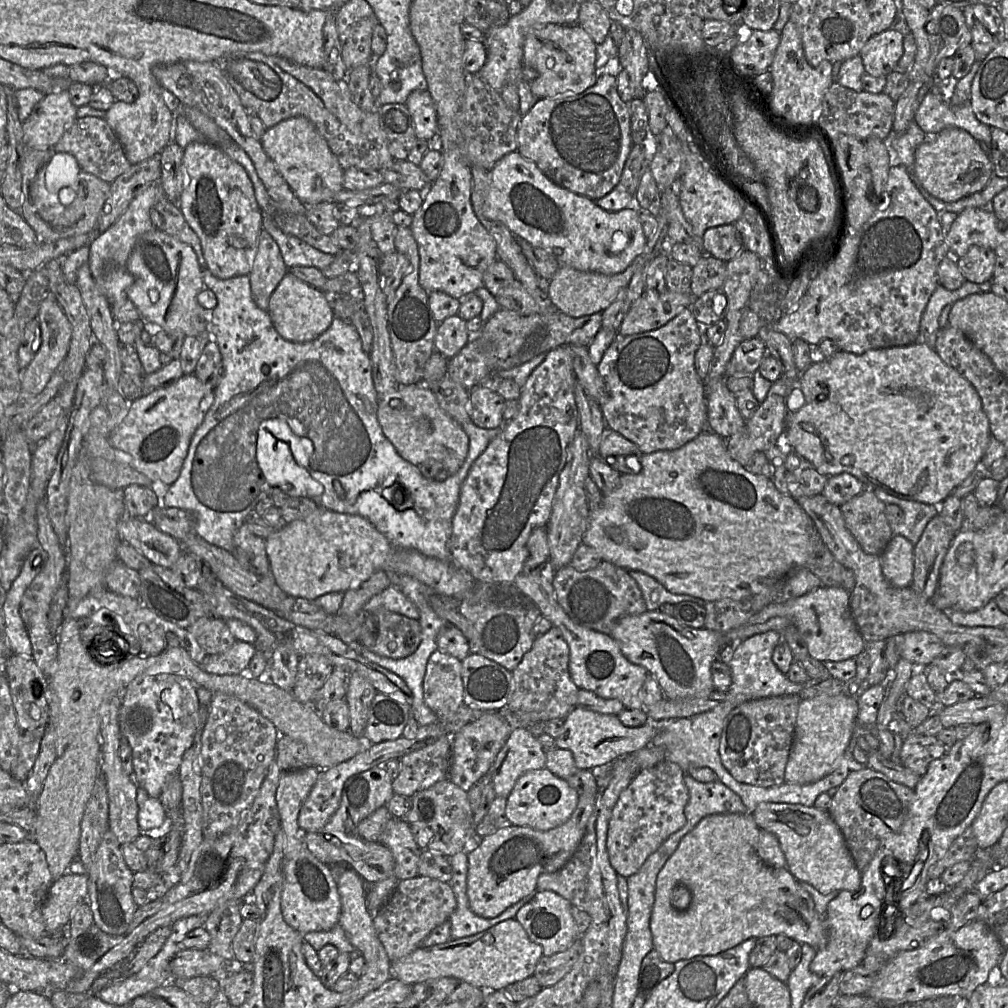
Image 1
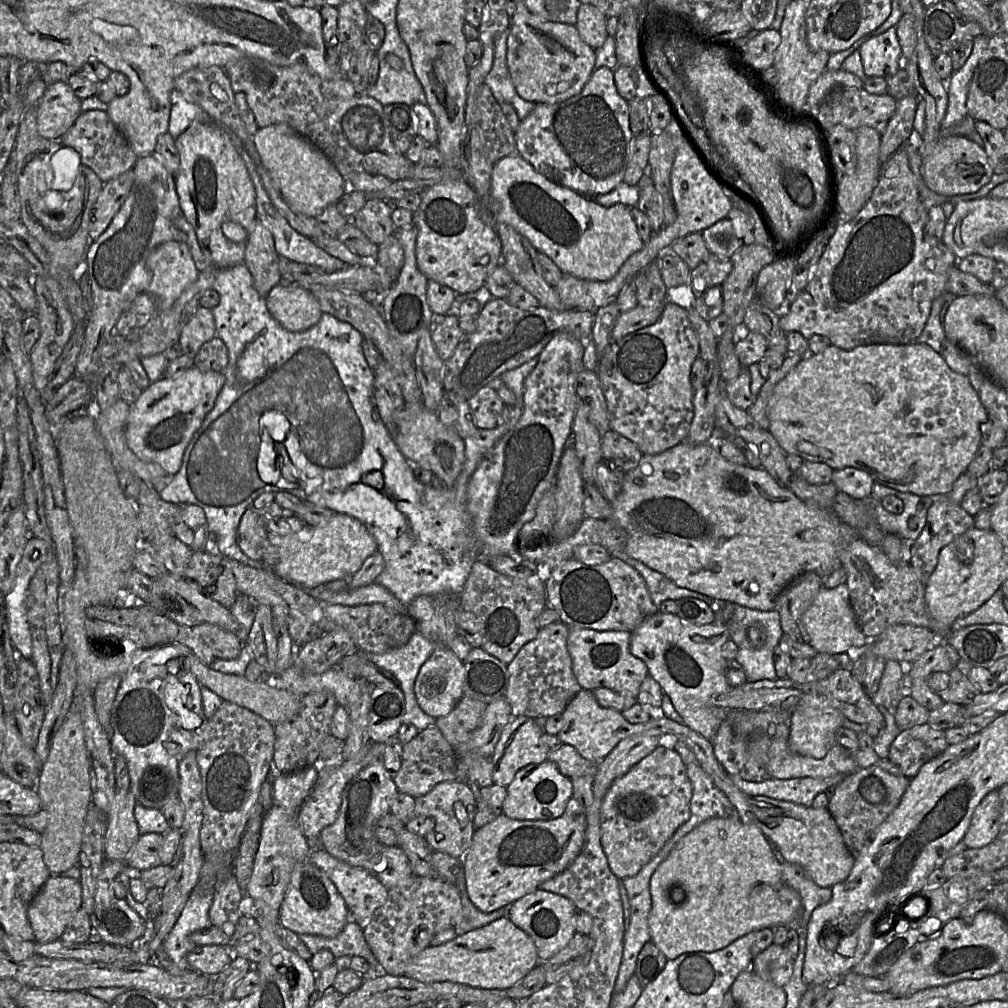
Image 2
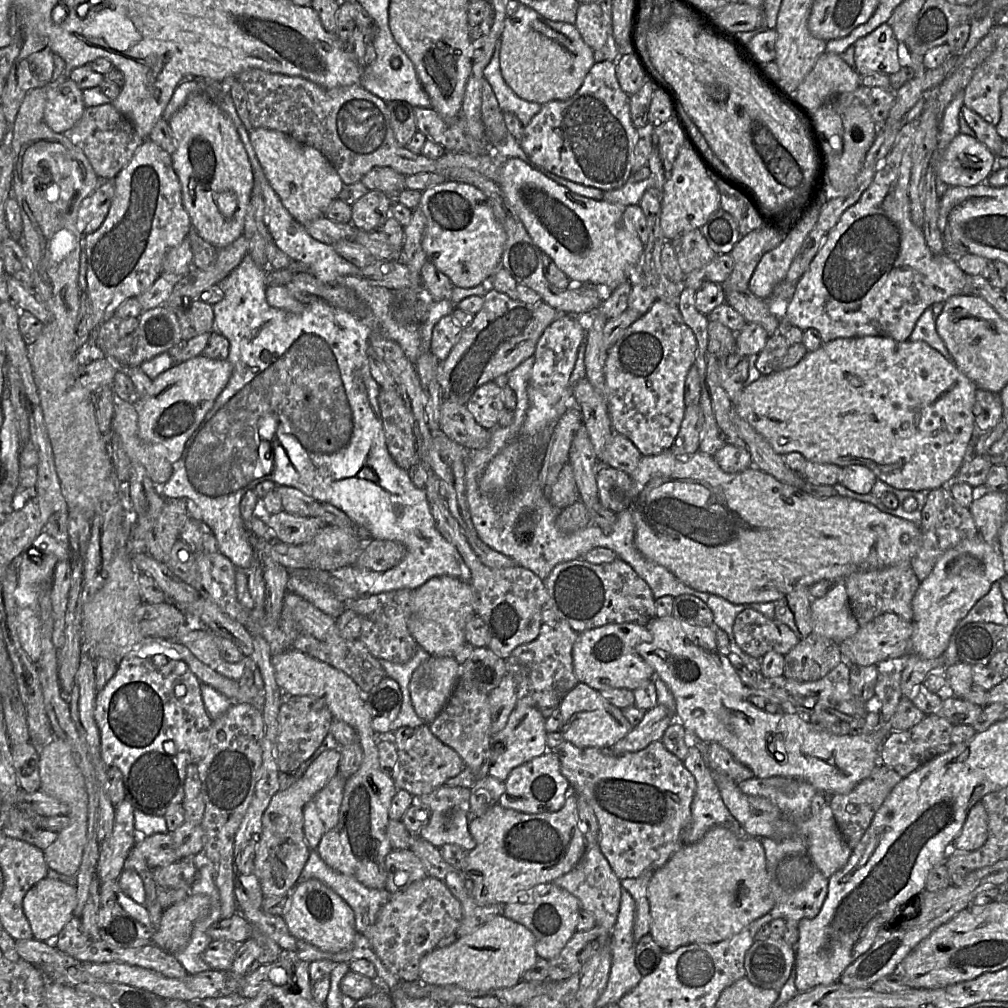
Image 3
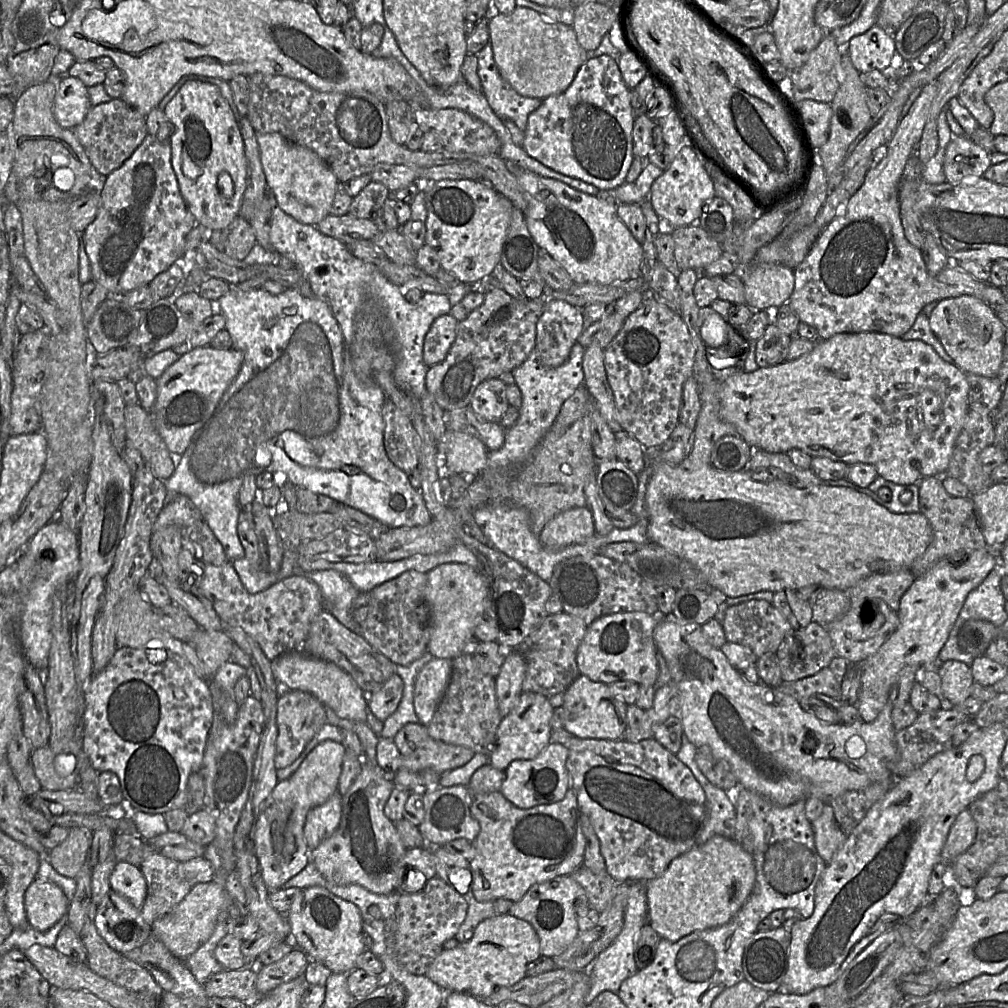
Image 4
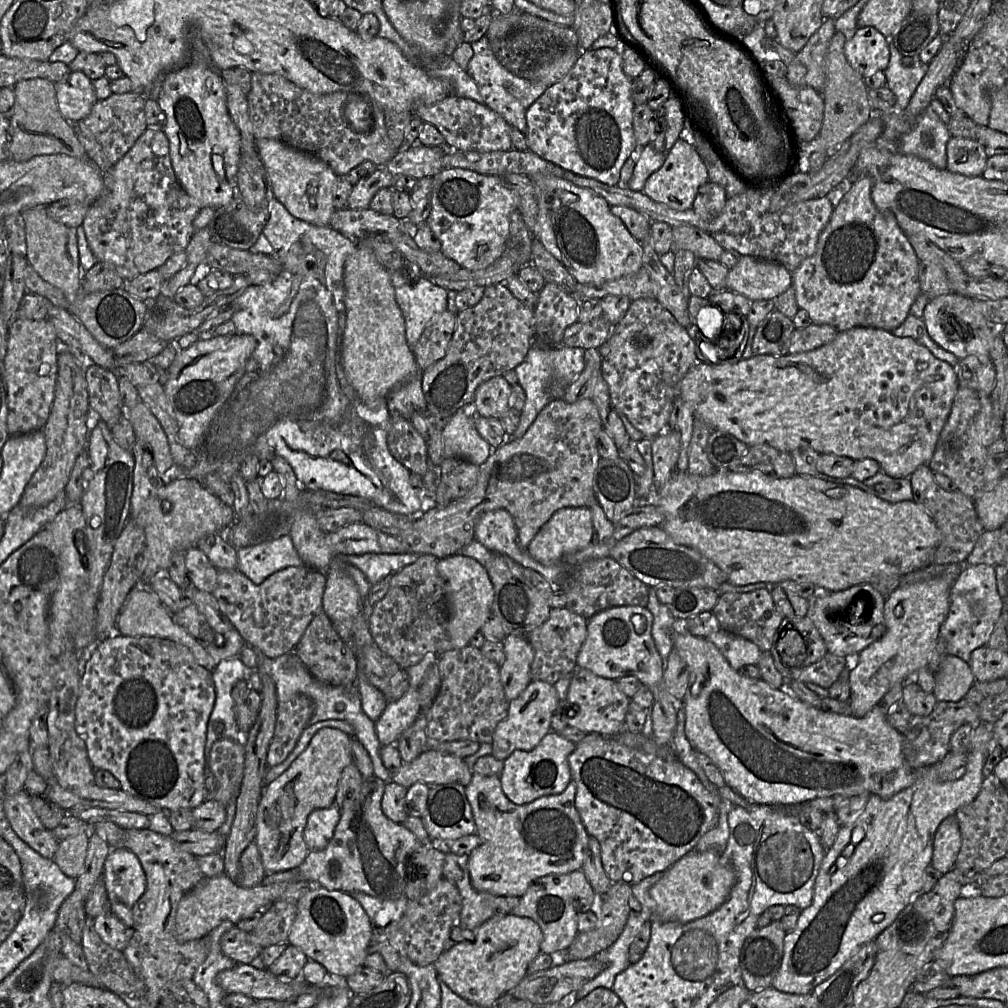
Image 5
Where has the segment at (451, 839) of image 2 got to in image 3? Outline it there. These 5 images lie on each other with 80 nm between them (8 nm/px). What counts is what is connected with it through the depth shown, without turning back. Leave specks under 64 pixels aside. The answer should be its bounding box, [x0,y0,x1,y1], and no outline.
[416,785,475,851]

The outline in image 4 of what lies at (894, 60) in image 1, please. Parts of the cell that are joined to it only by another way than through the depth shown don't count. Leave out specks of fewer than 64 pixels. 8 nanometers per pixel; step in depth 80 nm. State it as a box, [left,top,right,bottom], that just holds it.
[847,25,896,74]

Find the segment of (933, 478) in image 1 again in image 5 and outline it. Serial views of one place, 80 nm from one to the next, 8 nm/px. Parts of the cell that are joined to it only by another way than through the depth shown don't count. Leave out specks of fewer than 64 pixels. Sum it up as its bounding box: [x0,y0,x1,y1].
[678,327,959,478]

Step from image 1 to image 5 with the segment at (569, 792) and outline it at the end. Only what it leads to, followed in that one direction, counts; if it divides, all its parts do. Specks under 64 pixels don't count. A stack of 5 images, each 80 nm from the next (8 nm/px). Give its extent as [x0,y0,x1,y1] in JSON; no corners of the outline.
[499,730,575,805]

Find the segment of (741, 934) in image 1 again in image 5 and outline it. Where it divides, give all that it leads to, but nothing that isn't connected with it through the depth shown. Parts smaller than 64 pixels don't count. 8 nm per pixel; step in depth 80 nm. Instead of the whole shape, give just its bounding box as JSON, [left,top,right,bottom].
[649,850,736,923]

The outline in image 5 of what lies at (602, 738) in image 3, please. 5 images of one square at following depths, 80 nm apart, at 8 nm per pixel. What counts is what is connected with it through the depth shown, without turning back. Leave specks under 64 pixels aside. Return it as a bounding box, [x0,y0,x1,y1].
[566,668,630,737]

